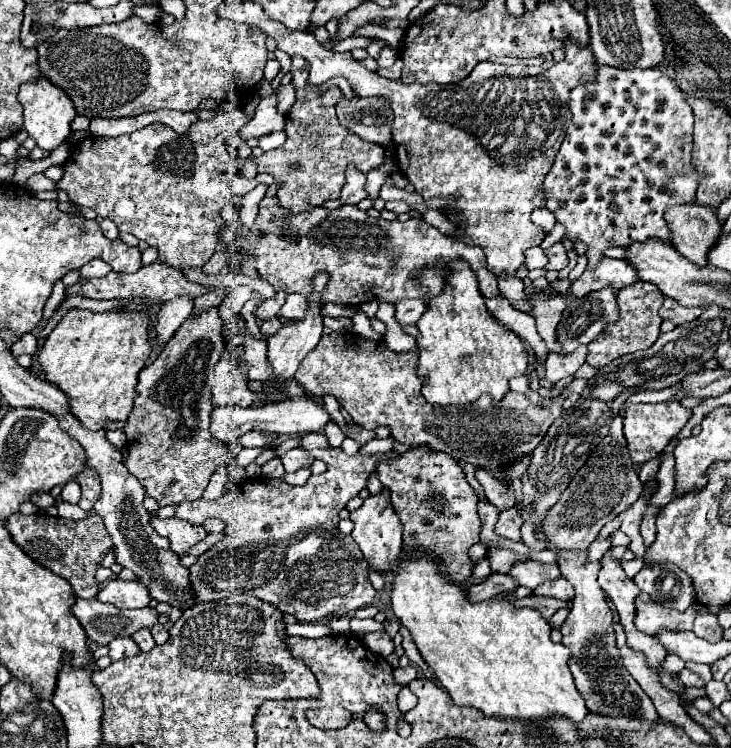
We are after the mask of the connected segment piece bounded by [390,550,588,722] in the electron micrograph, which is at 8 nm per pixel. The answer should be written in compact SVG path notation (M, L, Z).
M418 550L400 558L392 580L390 602L400 624L412 634L420 656L458 706L472 706L486 716L494 714L502 718L546 718L554 714L580 722L588 714L584 698L576 690L568 670L570 650L550 640L550 626L538 610L516 608L512 602L498 598L472 604L468 602L466 592L460 586L446 582L438 564L426 554L418 554Z

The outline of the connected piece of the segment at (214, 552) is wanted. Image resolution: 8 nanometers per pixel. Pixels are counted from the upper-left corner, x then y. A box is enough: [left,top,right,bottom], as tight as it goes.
[176,434,398,622]

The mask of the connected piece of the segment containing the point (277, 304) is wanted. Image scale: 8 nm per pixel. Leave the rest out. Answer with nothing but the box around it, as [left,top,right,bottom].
[256,292,288,320]

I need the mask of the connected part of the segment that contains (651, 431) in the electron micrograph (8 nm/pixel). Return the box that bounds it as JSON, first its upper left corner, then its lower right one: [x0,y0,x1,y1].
[624,400,692,464]

